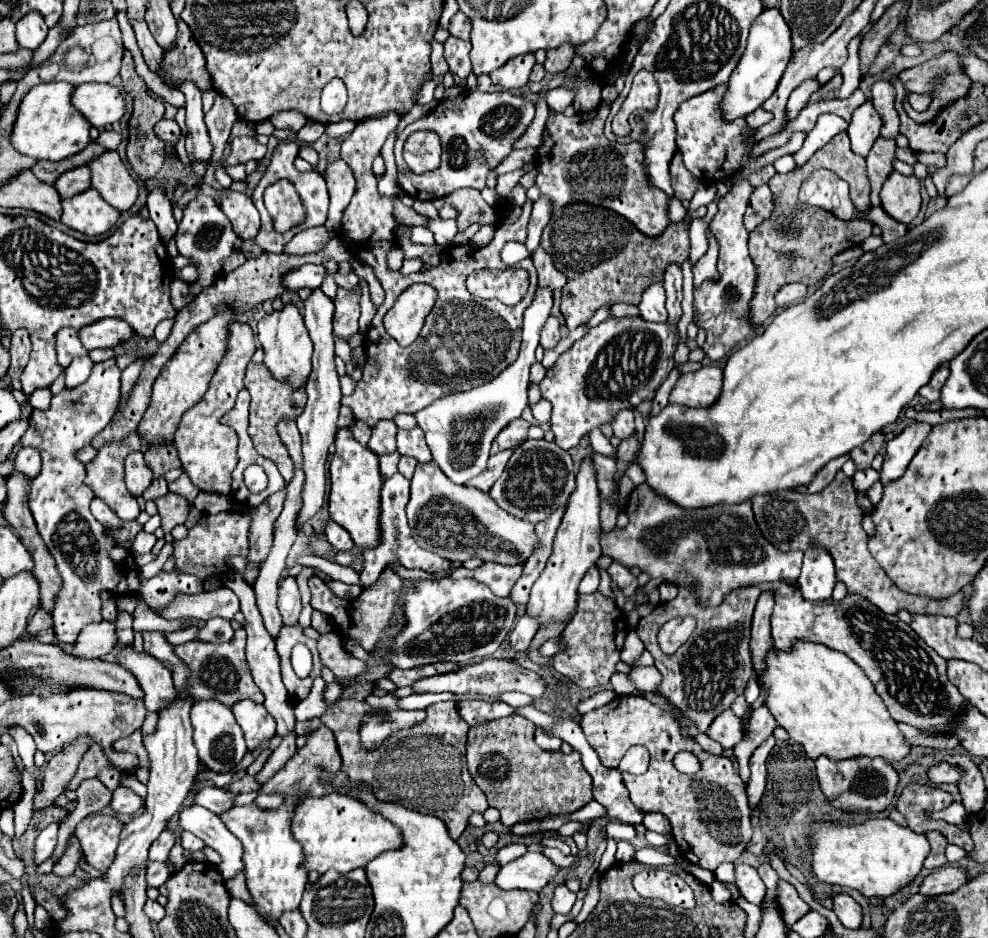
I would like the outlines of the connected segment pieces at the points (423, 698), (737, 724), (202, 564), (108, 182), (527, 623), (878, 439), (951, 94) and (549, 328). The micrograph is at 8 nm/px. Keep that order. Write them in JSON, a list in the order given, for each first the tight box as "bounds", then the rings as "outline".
[{"bounds":[398,692,459,710],"outline":[[[450,692],[442,693],[420,693],[413,694],[408,697],[399,698],[398,704],[406,710],[411,709],[426,709],[431,704],[441,701],[454,701],[457,703],[459,699]]]},{"bounds":[706,709,742,749],"outline":[[[726,709],[712,721],[706,735],[714,741],[718,741],[724,749],[732,749],[742,739],[742,721],[732,713],[732,709]]]},{"bounds":[172,511,250,581],"outline":[[[222,511],[216,515],[204,513],[202,519],[188,531],[188,537],[182,541],[172,541],[174,547],[174,571],[192,573],[200,581],[206,581],[206,577],[222,575],[222,561],[228,569],[232,569],[232,557],[240,555],[248,563],[248,529],[250,529],[250,513],[234,513],[234,511]]]},{"bounds":[88,151,138,211],"outline":[[[104,151],[88,165],[92,173],[92,187],[102,195],[106,203],[118,211],[128,211],[138,197],[138,183],[132,179],[130,171],[124,167],[116,151]]]},{"bounds":[508,613,538,653],"outline":[[[528,613],[520,615],[518,621],[516,621],[516,625],[514,625],[514,629],[512,629],[512,633],[510,633],[510,637],[508,637],[510,643],[512,643],[512,647],[514,647],[518,653],[524,653],[526,647],[528,647],[528,643],[532,641],[536,629],[538,629],[536,617],[532,617],[532,615],[528,615]]]},{"bounds":[850,431,886,469],"outline":[[[880,431],[880,433],[874,433],[864,445],[852,449],[850,455],[852,455],[852,461],[856,463],[856,467],[858,469],[868,469],[870,463],[872,463],[872,459],[876,457],[876,453],[880,451],[880,447],[884,443],[886,443],[886,439],[884,439],[884,433]]]},{"bounds":[898,51,972,123],"outline":[[[942,51],[938,55],[934,55],[932,59],[928,59],[926,63],[922,65],[916,65],[916,67],[910,67],[906,71],[902,71],[898,77],[900,81],[906,85],[908,91],[914,91],[914,93],[920,93],[924,95],[924,87],[930,87],[930,91],[926,91],[926,95],[932,97],[932,103],[926,111],[918,113],[910,107],[910,103],[904,103],[904,111],[908,113],[910,119],[914,119],[916,123],[928,123],[928,121],[934,121],[936,119],[936,113],[940,113],[940,109],[946,109],[948,105],[952,105],[952,101],[958,101],[960,97],[966,97],[970,85],[972,85],[972,79],[964,73],[962,65],[960,65],[960,55],[956,51]]]},{"bounds":[540,317,560,349],"outline":[[[548,317],[544,329],[542,329],[542,339],[540,339],[540,345],[544,349],[554,349],[560,341],[560,323],[556,317]]]}]

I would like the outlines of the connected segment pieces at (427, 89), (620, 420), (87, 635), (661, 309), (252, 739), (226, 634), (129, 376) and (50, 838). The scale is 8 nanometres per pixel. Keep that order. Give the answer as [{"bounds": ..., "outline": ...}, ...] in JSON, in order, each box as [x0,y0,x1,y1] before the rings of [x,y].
[{"bounds":[418,81,436,105],"outline":[[[434,81],[424,83],[424,87],[422,87],[422,91],[420,91],[420,97],[418,97],[418,103],[420,103],[420,105],[432,103],[432,101],[434,101],[434,89],[436,89],[436,83],[434,83]]]},{"bounds":[612,409,634,439],"outline":[[[622,409],[620,413],[616,413],[616,417],[612,419],[612,429],[614,429],[614,435],[618,439],[626,439],[634,433],[634,415],[632,415],[632,409]]]},{"bounds":[72,621,116,659],"outline":[[[100,621],[94,625],[86,625],[82,633],[76,639],[76,649],[72,655],[76,657],[90,657],[90,659],[100,659],[110,649],[116,645],[116,635],[114,635],[114,623]]]},{"bounds":[638,281,668,321],"outline":[[[656,281],[652,283],[644,293],[642,293],[642,301],[638,303],[640,315],[646,321],[666,321],[668,313],[666,313],[666,295],[664,295],[664,283]]]},{"bounds":[232,699,276,751],"outline":[[[244,699],[244,701],[238,701],[232,707],[232,711],[234,711],[238,725],[244,731],[246,745],[250,751],[258,747],[262,741],[272,739],[276,735],[276,721],[270,713],[266,713],[264,705]]]},{"bounds":[198,617,234,643],"outline":[[[216,617],[216,619],[206,621],[206,625],[198,633],[198,639],[208,641],[208,643],[222,643],[222,641],[230,641],[232,635],[234,635],[234,629],[230,621]]]},{"bounds":[120,355,152,405],"outline":[[[144,355],[144,357],[140,357],[140,359],[136,359],[134,363],[130,363],[124,371],[122,371],[122,393],[120,393],[120,405],[124,405],[124,397],[128,397],[128,393],[132,391],[132,387],[136,385],[136,381],[138,381],[138,373],[142,371],[142,367],[144,367],[144,363],[150,359],[152,355]]]},{"bounds":[34,823,58,863],"outline":[[[50,823],[46,829],[40,831],[38,839],[36,839],[36,851],[34,851],[34,857],[36,857],[36,863],[42,863],[44,859],[48,859],[56,847],[56,835],[58,835],[58,823]]]}]

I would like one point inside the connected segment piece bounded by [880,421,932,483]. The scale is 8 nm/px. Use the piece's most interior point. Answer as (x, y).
(899, 451)

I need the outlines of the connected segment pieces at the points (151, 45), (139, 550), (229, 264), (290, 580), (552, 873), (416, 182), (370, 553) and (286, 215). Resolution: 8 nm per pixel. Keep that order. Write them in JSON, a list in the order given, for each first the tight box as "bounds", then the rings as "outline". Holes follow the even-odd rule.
[{"bounds":[132,21,174,89],"outline":[[[132,21],[132,27],[134,27],[134,33],[136,33],[136,41],[138,41],[138,47],[142,51],[142,57],[148,65],[148,69],[152,73],[156,73],[170,89],[174,87],[174,81],[172,77],[168,77],[168,73],[162,69],[162,61],[164,61],[164,49],[160,49],[160,45],[154,41],[146,21]]]},{"bounds":[130,531,156,555],"outline":[[[140,531],[140,533],[136,535],[130,551],[132,551],[134,555],[142,555],[142,553],[148,553],[148,551],[154,547],[154,543],[156,543],[156,535],[150,535],[150,533],[146,533],[146,531]]]},{"bounds":[222,251,246,273],"outline":[[[234,251],[234,253],[224,262],[222,271],[224,273],[229,273],[242,265],[246,260],[244,253],[241,251]]]},{"bounds":[278,577,302,625],"outline":[[[284,577],[284,581],[280,583],[280,591],[278,591],[278,609],[282,615],[284,625],[296,625],[300,611],[302,611],[302,603],[300,603],[300,593],[298,593],[298,585],[294,577]]]},{"bounds":[496,853,562,891],"outline":[[[526,853],[514,859],[508,865],[502,865],[496,885],[500,889],[532,889],[540,891],[546,883],[554,881],[560,875],[562,867],[558,867],[544,853]]]},{"bounds":[394,89,534,201],"outline":[[[476,89],[476,91],[464,91],[454,101],[440,101],[426,117],[408,125],[396,139],[394,155],[398,165],[398,183],[402,191],[412,195],[412,199],[432,201],[436,197],[446,197],[460,187],[484,189],[488,171],[496,167],[512,151],[514,141],[524,135],[532,119],[534,119],[534,105],[528,103],[528,99],[512,95],[508,91],[482,93]],[[418,129],[428,129],[438,133],[444,147],[442,165],[436,171],[424,175],[412,175],[406,163],[400,163],[404,141],[408,139],[410,133]]]},{"bounds":[334,473,452,585],"outline":[[[402,473],[392,475],[392,477],[384,483],[384,487],[382,487],[380,539],[378,539],[378,545],[372,547],[372,549],[364,549],[364,547],[360,547],[360,545],[354,545],[350,551],[340,551],[340,553],[334,555],[334,561],[336,561],[338,565],[346,565],[346,567],[352,565],[358,555],[362,555],[364,565],[362,565],[362,571],[360,571],[360,585],[372,585],[372,583],[378,579],[380,571],[382,571],[388,563],[394,561],[394,557],[400,559],[402,565],[408,567],[408,569],[424,569],[424,571],[428,571],[428,573],[440,573],[440,571],[450,569],[452,563],[450,563],[448,559],[442,559],[442,557],[438,557],[438,555],[432,555],[432,553],[420,549],[420,547],[416,545],[416,541],[412,539],[411,529],[408,521],[406,521],[408,497],[410,497],[410,481],[408,481]]]},{"bounds":[264,179,306,233],"outline":[[[280,179],[266,187],[264,205],[272,217],[274,229],[280,233],[290,231],[306,219],[304,203],[300,201],[294,185],[288,179]]]}]

